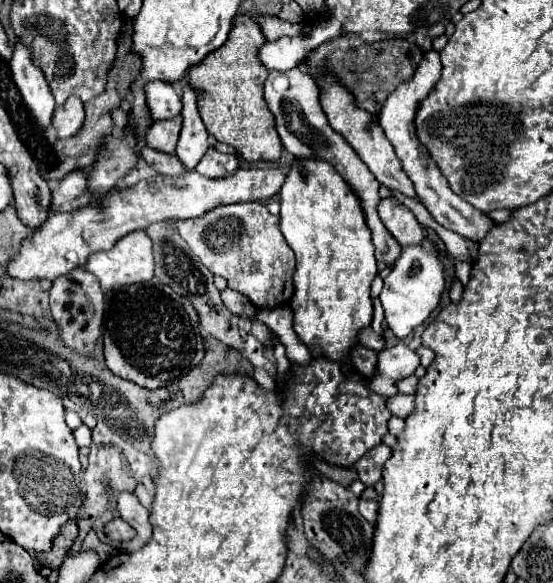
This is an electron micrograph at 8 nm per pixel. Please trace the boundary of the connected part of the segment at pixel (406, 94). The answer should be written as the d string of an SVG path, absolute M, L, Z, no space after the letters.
M433 49L424 52L422 62L418 64L414 76L410 80L402 82L386 98L382 110L378 112L378 122L384 128L386 138L392 142L392 146L394 146L394 150L396 150L400 162L402 162L402 168L406 170L406 174L410 174L410 180L414 182L414 188L418 190L418 198L422 198L422 204L428 208L428 212L434 216L434 220L440 226L444 226L444 228L448 228L452 232L458 232L460 236L464 236L468 240L480 242L486 236L486 232L496 226L496 222L486 212L474 210L474 206L470 206L458 194L452 192L452 188L448 186L444 174L440 172L436 162L426 152L426 148L418 142L418 136L416 136L414 118L416 118L418 106L430 94L430 90L436 86L436 82L440 80L440 72L442 72L442 64L440 64L439 52Z

